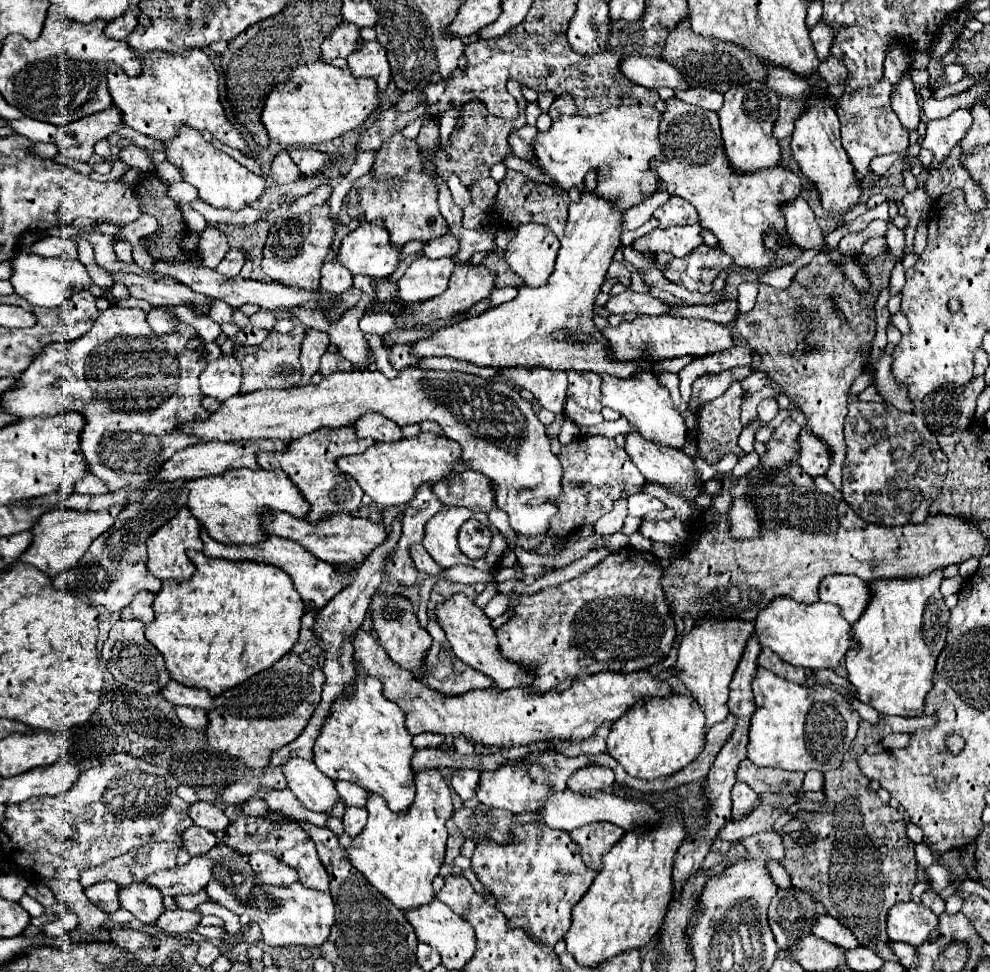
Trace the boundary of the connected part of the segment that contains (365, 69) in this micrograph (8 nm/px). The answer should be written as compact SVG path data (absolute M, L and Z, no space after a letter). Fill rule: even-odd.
M377 40L365 42L361 46L361 50L353 52L347 58L347 62L349 62L349 68L351 68L353 76L375 78L381 92L391 82L391 68L389 68L389 62L387 62L387 52Z

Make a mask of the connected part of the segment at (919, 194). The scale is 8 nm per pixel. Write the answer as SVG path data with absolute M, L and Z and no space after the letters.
M917 188L913 194L909 192L903 198L903 206L907 210L907 218L909 218L909 226L905 228L905 238L907 238L907 246L913 248L913 236L915 236L915 228L923 216L923 212L927 212L927 206L931 206L931 198L927 196L927 192L923 188Z

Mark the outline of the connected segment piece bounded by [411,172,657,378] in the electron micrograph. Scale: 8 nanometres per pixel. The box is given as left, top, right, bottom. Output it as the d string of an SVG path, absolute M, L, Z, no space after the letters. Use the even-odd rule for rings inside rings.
M589 172L585 176L585 190L581 194L581 200L577 204L569 206L569 218L565 224L565 234L561 238L557 264L555 264L553 274L549 276L549 280L543 286L539 286L539 288L525 288L523 286L523 288L519 288L519 294L515 300L505 302L495 308L489 308L487 312L483 312L471 320L465 320L461 324L453 324L453 326L437 330L433 338L415 342L411 348L411 354L415 354L415 356L449 356L455 360L465 360L465 362L471 362L477 366L493 366L493 368L541 366L541 368L561 370L561 372L573 370L577 374L585 374L585 372L609 374L615 378L631 378L631 376L637 376L639 372L645 372L645 370L657 374L651 360L631 360L631 362L611 360L613 356L611 356L609 348L605 348L605 336L601 336L601 330L593 322L593 310L595 310L593 302L595 302L595 296L599 294L601 284L605 282L607 268L611 264L615 250L621 244L619 236L623 232L621 230L621 214L613 212L611 202L593 194L595 184L597 184L597 174ZM565 330L581 332L581 336L585 336L585 340L573 342L573 336L569 336L569 340L565 340L563 338Z

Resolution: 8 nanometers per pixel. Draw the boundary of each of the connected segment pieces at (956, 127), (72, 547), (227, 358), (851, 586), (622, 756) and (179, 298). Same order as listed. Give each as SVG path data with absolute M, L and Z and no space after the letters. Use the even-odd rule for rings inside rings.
M955 110L947 118L931 120L927 124L927 136L923 138L921 146L933 152L933 162L927 170L937 170L947 160L951 148L969 132L971 128L971 112L969 110Z
M123 504L93 512L93 510L55 510L55 512L45 512L35 526L31 528L31 532L35 534L29 550L19 558L25 564L31 564L35 568L39 568L41 572L45 572L47 576L57 576L65 570L69 570L71 566L77 564L77 560L87 552L89 544L101 536L103 532L107 532L113 522L117 520L119 512L123 510Z
M221 354L199 376L199 382L201 382L201 392L205 396L211 396L211 398L217 398L223 402L223 400L239 394L241 366L233 354Z
M835 574L835 576L827 576L821 582L819 598L823 602L831 602L831 604L841 606L843 618L849 624L855 624L871 600L871 588L869 588L869 582L865 582L857 576Z
M673 694L669 698L647 698L619 718L607 736L607 752L627 774L643 780L669 776L691 764L705 746L705 714L697 700Z
M127 272L111 274L115 282L121 282L129 288L133 298L143 298L155 306L171 306L171 304L189 304L199 314L209 316L213 298L201 296L199 292L193 292L191 288L185 288L185 284L173 280L173 278L151 278L151 276L137 276Z

